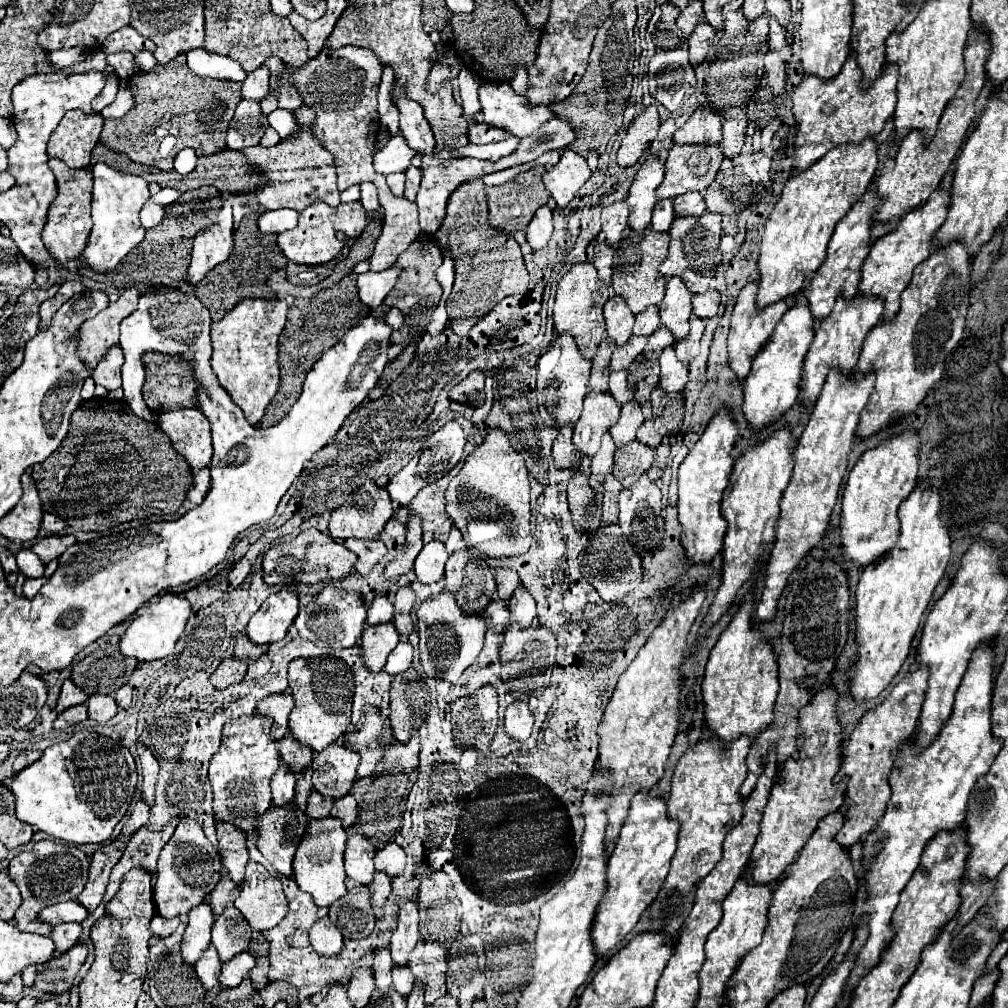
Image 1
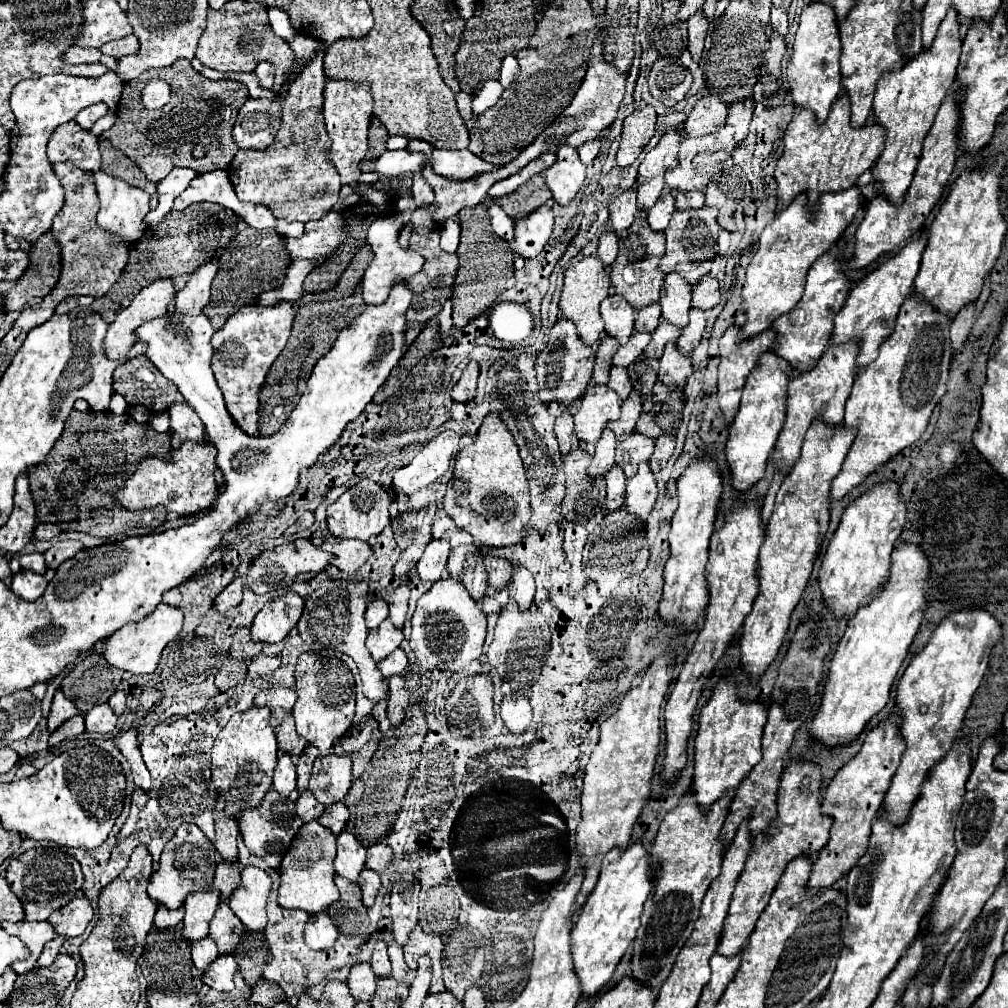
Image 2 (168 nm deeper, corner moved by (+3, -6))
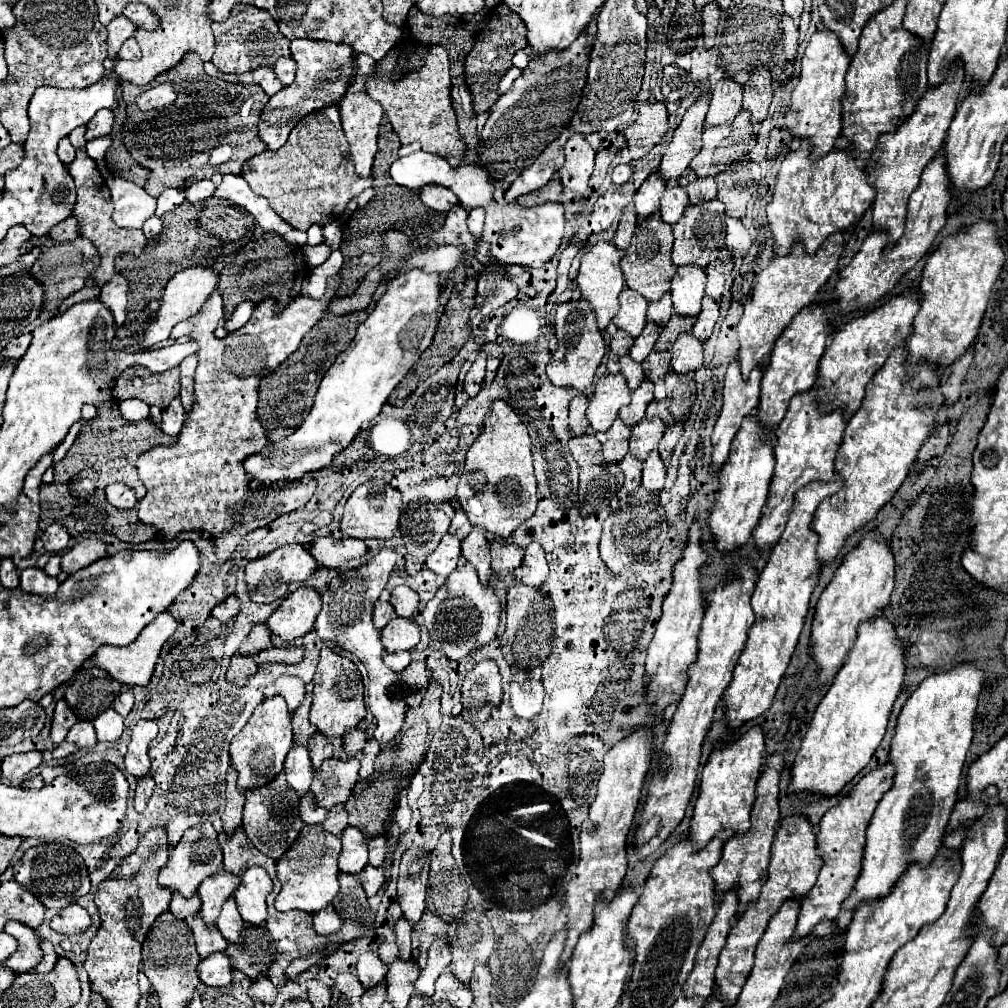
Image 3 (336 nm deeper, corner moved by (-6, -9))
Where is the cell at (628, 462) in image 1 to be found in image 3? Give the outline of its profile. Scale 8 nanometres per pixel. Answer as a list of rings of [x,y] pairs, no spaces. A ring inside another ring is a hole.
[[[643,418],[633,430],[631,430],[631,440],[629,440],[629,452],[635,452],[635,456],[639,456],[641,462],[645,462],[645,458],[657,450],[657,444],[661,440],[665,432],[665,424],[659,418],[647,420]]]

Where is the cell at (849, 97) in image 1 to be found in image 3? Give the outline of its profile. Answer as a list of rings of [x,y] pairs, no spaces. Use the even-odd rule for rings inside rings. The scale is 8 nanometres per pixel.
[[[801,140],[795,152],[789,152],[777,174],[777,186],[767,220],[775,238],[775,254],[787,254],[795,240],[803,242],[813,254],[821,242],[839,230],[847,230],[863,216],[875,198],[875,188],[869,184],[869,170],[859,168],[851,152],[829,152],[819,160],[811,156],[811,140]]]

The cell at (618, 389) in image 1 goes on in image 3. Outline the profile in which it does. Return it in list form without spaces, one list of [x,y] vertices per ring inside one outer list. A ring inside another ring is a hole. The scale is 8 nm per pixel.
[[[623,356],[621,360],[619,360],[619,364],[621,364],[621,374],[625,376],[625,380],[627,380],[627,386],[631,388],[631,390],[635,390],[641,382],[643,382],[643,370],[641,370],[641,364],[637,364],[637,362],[633,362],[629,356]]]

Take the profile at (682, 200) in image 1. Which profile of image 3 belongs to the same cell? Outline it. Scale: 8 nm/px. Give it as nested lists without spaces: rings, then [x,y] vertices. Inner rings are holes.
[[[691,180],[687,184],[687,194],[691,204],[701,204],[717,196],[717,186],[713,180]]]

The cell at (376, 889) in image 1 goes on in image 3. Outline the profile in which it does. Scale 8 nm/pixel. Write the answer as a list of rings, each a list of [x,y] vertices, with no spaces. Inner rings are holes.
[[[371,864],[365,866],[363,872],[361,872],[357,878],[359,878],[359,882],[361,882],[361,886],[363,886],[363,890],[367,892],[369,898],[375,896],[375,894],[383,888],[383,884],[385,884],[383,870],[381,870],[381,868],[375,868],[375,866],[371,866]]]

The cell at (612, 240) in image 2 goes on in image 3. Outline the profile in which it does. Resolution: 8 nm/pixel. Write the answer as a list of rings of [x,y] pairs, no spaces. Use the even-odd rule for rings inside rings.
[[[625,210],[623,216],[621,216],[621,220],[619,220],[619,228],[617,228],[615,236],[613,236],[613,244],[619,250],[627,250],[627,244],[631,242],[635,224],[637,224],[637,214],[633,210]]]

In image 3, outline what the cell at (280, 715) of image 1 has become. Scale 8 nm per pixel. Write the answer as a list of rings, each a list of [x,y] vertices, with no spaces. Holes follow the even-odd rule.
[[[281,676],[271,686],[265,688],[265,696],[267,698],[271,698],[271,696],[283,696],[285,702],[287,702],[289,712],[295,712],[295,708],[305,698],[305,684],[297,676]]]

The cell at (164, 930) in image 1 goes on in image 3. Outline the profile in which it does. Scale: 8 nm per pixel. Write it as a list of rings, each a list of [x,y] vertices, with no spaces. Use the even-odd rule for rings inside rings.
[[[175,892],[175,894],[173,894],[173,900],[171,900],[171,906],[169,906],[169,912],[171,912],[175,918],[187,920],[187,918],[193,918],[193,916],[199,912],[199,908],[201,908],[201,900],[199,900],[197,894],[191,896],[191,898],[183,898],[183,896],[179,896],[179,894]]]

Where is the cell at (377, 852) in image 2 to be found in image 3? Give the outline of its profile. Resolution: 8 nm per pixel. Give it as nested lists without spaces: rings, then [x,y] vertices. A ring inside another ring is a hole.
[[[377,836],[377,838],[369,840],[369,864],[371,866],[375,866],[375,868],[383,866],[385,854],[387,854],[387,838],[385,836]]]

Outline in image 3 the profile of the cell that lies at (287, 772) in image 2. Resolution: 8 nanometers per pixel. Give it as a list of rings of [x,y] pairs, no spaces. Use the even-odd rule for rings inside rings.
[[[293,746],[285,758],[283,764],[283,772],[287,776],[287,784],[299,794],[303,796],[309,790],[309,784],[313,780],[313,768],[311,768],[311,760],[309,760],[309,752],[305,746]]]

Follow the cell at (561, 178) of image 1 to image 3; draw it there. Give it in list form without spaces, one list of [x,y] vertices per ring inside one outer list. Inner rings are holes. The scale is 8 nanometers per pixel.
[[[573,134],[565,144],[565,166],[559,170],[561,184],[567,190],[583,194],[593,172],[595,152],[583,134]]]

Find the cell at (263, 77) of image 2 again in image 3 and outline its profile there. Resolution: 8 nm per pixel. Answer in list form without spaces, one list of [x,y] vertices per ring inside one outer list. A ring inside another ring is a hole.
[[[279,58],[277,64],[273,66],[273,70],[279,76],[279,82],[283,86],[289,86],[295,78],[295,60],[293,58]]]

